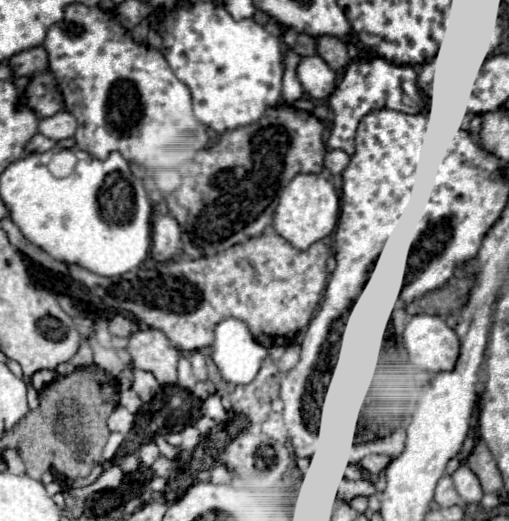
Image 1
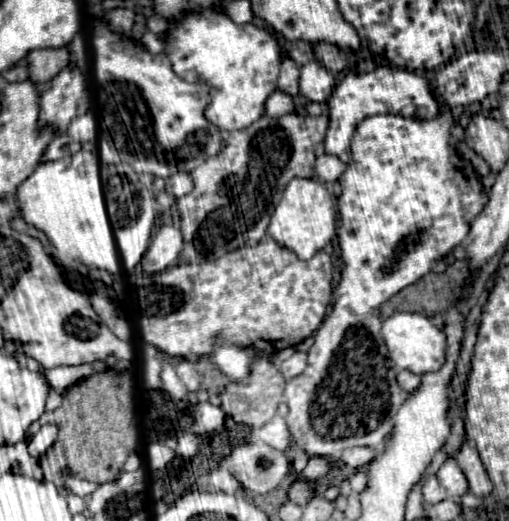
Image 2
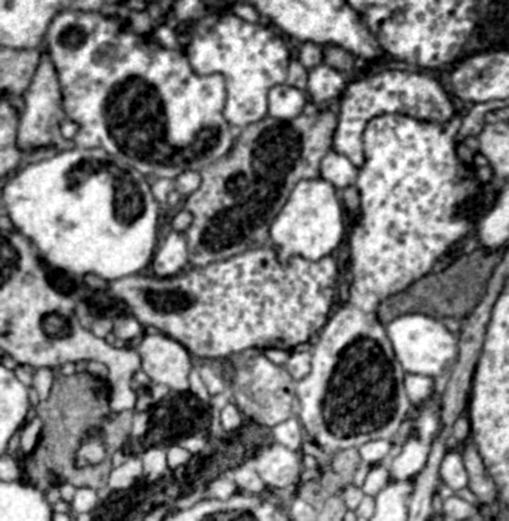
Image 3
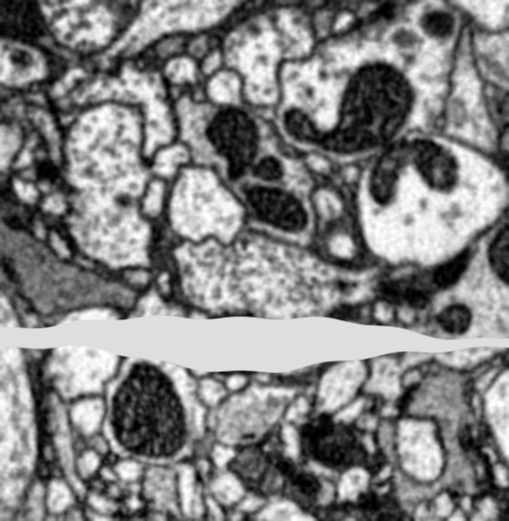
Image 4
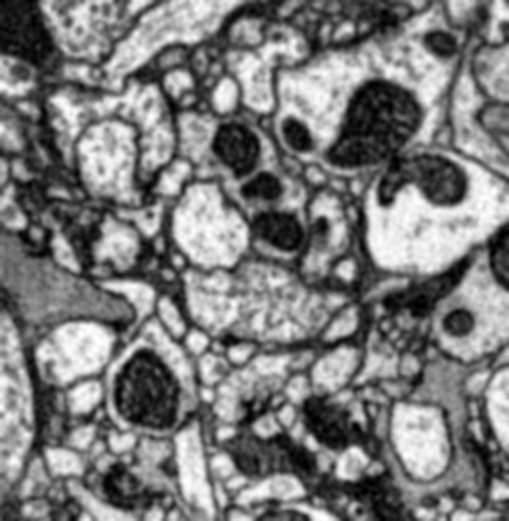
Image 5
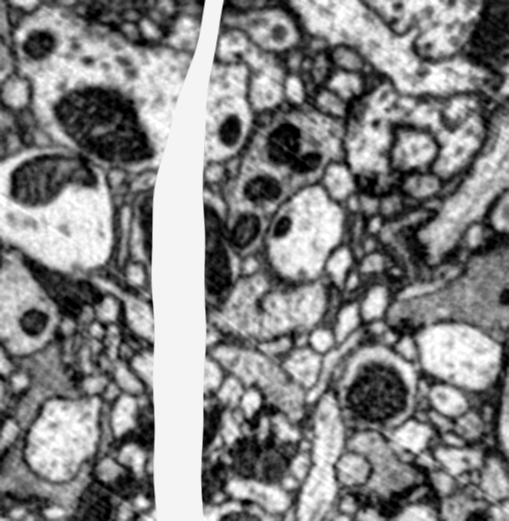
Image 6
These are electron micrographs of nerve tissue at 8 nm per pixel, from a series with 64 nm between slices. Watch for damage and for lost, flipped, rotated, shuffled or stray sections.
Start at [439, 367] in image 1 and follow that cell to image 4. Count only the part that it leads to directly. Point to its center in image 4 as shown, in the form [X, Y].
[80, 364]

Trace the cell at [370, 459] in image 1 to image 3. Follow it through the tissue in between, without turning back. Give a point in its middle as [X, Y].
[375, 452]

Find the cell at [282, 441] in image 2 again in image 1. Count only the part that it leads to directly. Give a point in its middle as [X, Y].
[275, 428]

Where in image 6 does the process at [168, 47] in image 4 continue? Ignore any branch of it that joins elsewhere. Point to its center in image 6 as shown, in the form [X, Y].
[343, 58]

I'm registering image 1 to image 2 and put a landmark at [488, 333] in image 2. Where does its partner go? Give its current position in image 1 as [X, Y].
[506, 337]

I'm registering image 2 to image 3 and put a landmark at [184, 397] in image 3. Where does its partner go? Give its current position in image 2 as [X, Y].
[163, 398]

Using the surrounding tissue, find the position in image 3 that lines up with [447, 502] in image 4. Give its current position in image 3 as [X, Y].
[61, 497]

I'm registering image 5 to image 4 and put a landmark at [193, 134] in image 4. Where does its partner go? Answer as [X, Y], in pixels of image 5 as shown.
[194, 147]

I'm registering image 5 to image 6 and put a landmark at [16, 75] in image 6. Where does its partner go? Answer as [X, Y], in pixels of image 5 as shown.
[466, 77]

